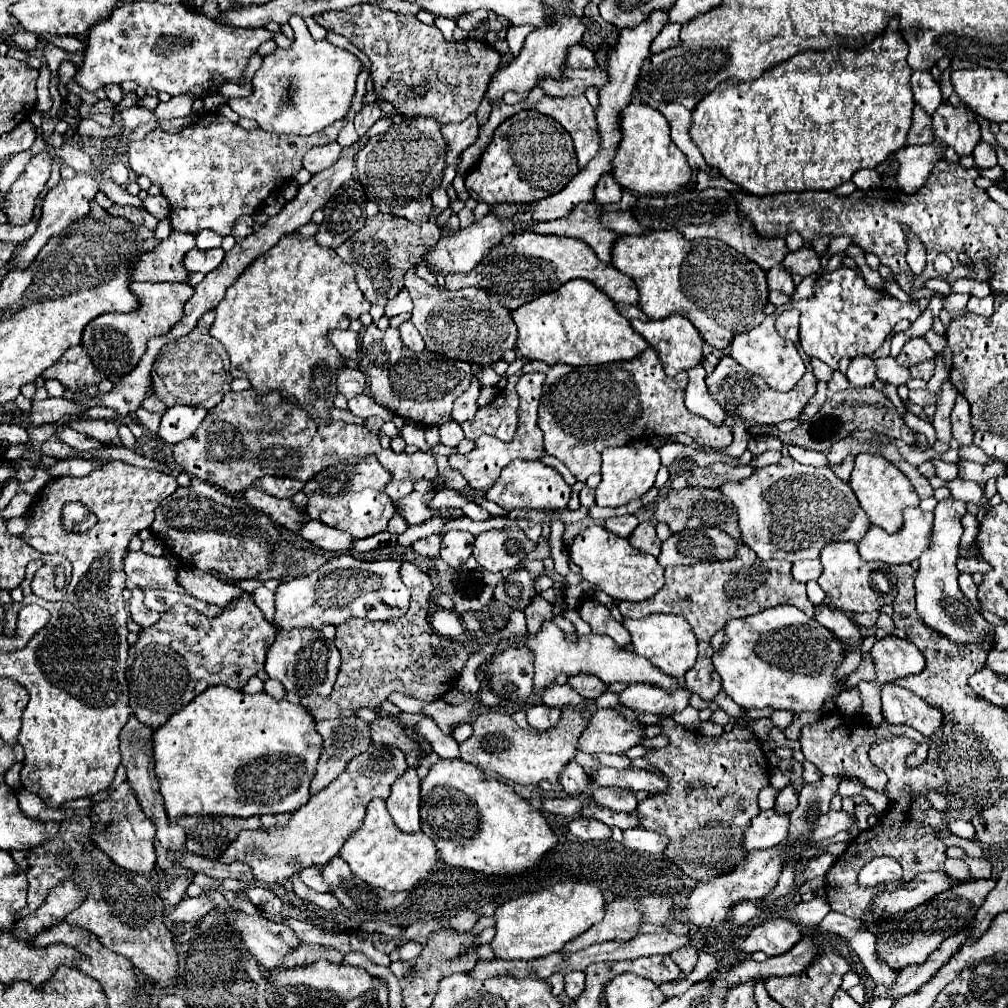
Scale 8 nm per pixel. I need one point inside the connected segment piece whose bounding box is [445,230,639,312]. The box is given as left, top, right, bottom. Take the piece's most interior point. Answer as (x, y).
(532, 265)

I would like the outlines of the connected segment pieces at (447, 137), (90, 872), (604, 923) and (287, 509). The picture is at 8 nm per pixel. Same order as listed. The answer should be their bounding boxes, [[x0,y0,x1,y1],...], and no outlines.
[[441,114,479,166],[9,816,179,986],[561,898,641,954],[243,486,305,532]]

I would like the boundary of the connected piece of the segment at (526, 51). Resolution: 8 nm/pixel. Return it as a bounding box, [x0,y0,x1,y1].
[485,18,583,106]

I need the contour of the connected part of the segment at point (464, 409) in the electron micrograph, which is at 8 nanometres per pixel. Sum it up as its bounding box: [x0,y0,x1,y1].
[451,366,483,422]

